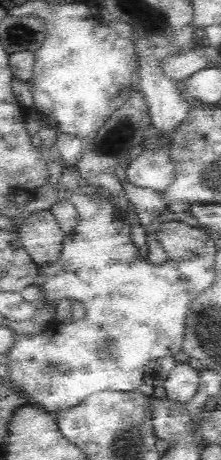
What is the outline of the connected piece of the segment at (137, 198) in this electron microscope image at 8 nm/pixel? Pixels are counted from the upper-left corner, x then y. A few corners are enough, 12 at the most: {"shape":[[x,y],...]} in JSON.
{"shape":[[123,183],[127,199],[147,229],[169,207],[163,193]]}

